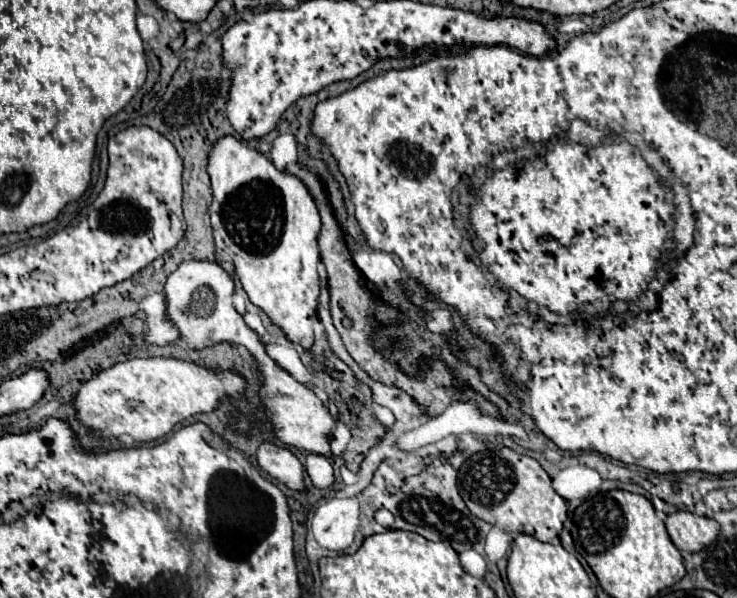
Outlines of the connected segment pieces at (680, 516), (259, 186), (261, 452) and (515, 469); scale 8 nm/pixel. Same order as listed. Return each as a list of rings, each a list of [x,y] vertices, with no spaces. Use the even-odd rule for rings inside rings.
[[[677,510],[665,518],[665,526],[673,544],[683,552],[699,552],[709,546],[717,534],[719,524],[713,518],[695,516],[687,510]]]
[[[225,136],[213,146],[207,172],[213,186],[213,202],[209,206],[209,212],[217,248],[221,248],[233,260],[235,276],[239,278],[249,300],[259,306],[267,314],[271,324],[281,328],[281,332],[291,342],[301,344],[305,350],[309,350],[313,346],[313,320],[317,316],[321,286],[317,274],[317,238],[321,230],[321,220],[311,194],[299,178],[277,170],[265,154],[249,148],[245,142],[233,136]]]
[[[263,442],[257,450],[257,464],[263,472],[267,472],[279,484],[295,492],[305,492],[303,466],[295,458],[295,454],[289,452],[289,448],[281,448],[271,442]]]
[[[505,446],[467,458],[459,468],[459,492],[467,508],[481,520],[509,534],[531,534],[541,542],[557,538],[567,518],[567,502],[551,488],[551,478],[543,466]]]

